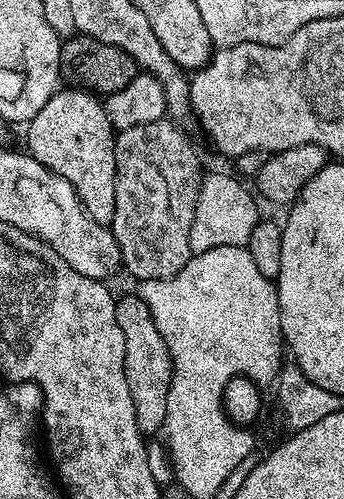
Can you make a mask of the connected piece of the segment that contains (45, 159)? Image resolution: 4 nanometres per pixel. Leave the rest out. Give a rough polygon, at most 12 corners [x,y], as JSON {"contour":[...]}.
{"contour":[[60,88],[26,123],[31,157],[89,216],[117,208],[115,135],[92,91]]}

